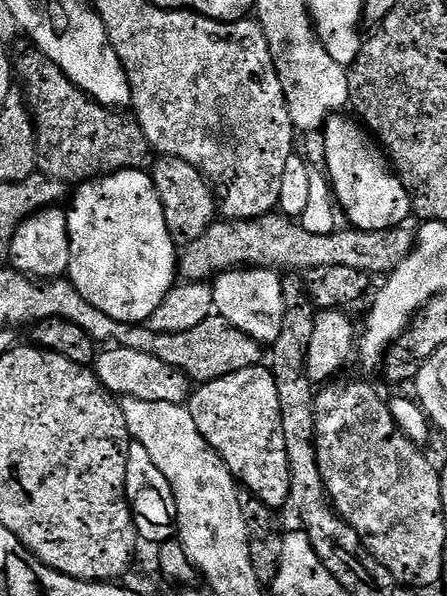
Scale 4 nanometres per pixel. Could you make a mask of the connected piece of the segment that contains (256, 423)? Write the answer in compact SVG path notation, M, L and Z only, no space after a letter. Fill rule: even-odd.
M259 366L240 370L236 374L228 374L219 380L205 381L193 389L188 401L192 418L196 422L196 430L204 434L204 438L220 454L222 461L234 477L240 478L249 492L269 508L282 510L287 507L290 498L290 467L288 466L288 450L284 446L284 426L280 418L280 398L276 395L276 382L269 367Z

